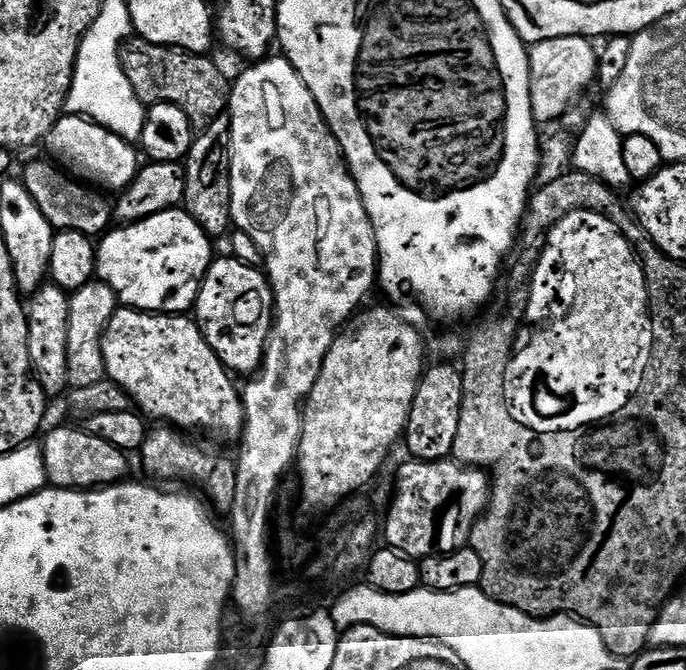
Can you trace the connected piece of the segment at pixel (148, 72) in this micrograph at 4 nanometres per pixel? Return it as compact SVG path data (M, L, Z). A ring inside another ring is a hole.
M132 38L121 47L120 61L134 86L134 94L145 106L153 104L173 104L178 106L190 118L193 133L204 132L217 118L228 110L230 80L212 61L208 54L184 52L181 48L167 48L154 42Z

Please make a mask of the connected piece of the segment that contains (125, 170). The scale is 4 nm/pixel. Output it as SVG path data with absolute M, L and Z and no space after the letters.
M61 115L55 126L44 137L42 144L47 155L61 168L89 185L112 194L128 188L138 171L137 149L129 141L86 116Z

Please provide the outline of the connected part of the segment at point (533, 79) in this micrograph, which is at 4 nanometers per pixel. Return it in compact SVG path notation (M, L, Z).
M563 36L550 38L531 45L530 62L530 102L537 125L551 120L559 120L563 112L572 104L572 99L583 88L588 88L598 76L598 48L589 37Z

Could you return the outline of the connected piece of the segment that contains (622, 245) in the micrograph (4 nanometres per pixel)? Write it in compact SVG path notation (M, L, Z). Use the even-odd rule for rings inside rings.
M582 208L577 212L566 214L552 227L544 246L545 248L542 248L539 253L539 259L535 262L531 285L526 292L528 293L528 316L532 320L540 320L540 325L533 330L532 337L523 345L524 356L520 356L520 360L524 360L524 388L516 388L516 400L512 400L512 408L516 408L516 416L520 416L520 420L524 420L524 424L532 424L532 428L576 428L576 424L588 424L588 420L600 420L600 416L608 416L608 412L616 412L616 408L620 408L620 404L624 404L624 400L628 400L628 392L632 392L632 388L636 388L636 384L640 384L640 372L644 372L644 364L648 364L648 344L652 344L652 332L648 332L649 326L652 325L652 318L648 311L648 287L644 277L644 265L640 263L632 243L618 230L618 226L614 226L614 222L610 222L610 218L606 218L602 212L588 212Z

